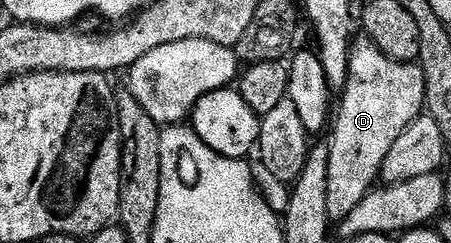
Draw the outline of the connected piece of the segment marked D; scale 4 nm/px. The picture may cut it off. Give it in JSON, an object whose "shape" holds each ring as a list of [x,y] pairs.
{"shape":[[[364,36],[350,45],[349,79],[345,82],[345,89],[340,91],[341,103],[337,108],[335,106],[335,117],[331,122],[333,139],[327,142],[330,195],[353,193],[354,199],[360,200],[374,189],[391,144],[395,144],[397,137],[414,120],[422,117],[424,90],[424,72],[420,65],[391,60]]]}

